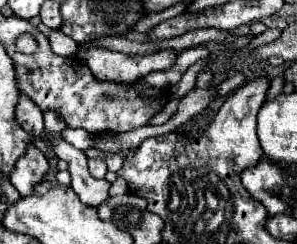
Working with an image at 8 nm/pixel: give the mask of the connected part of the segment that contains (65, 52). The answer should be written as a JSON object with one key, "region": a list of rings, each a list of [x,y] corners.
{"region":[[[40,28],[48,38],[50,38],[50,44],[52,44],[52,50],[58,54],[58,56],[74,56],[76,54],[76,42],[62,34],[60,30],[46,30],[46,28]]]}

